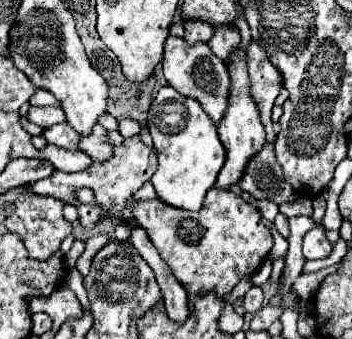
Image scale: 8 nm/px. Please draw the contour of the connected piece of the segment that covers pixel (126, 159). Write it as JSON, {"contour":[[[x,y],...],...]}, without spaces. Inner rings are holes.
{"contour":[[[139,136],[133,138],[125,138],[121,142],[121,146],[113,148],[113,156],[105,162],[93,162],[89,168],[81,170],[81,172],[73,172],[73,174],[65,174],[55,170],[51,176],[37,180],[33,184],[23,186],[27,192],[37,194],[37,196],[53,196],[57,200],[61,200],[63,204],[71,204],[77,208],[79,212],[79,222],[83,228],[95,228],[99,224],[99,220],[103,218],[111,218],[111,220],[121,220],[127,200],[153,176],[157,168],[157,152],[151,146],[145,146]],[[79,188],[91,188],[95,194],[95,204],[83,204],[75,198],[75,192]]]}

